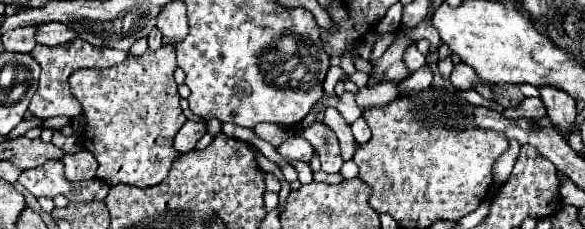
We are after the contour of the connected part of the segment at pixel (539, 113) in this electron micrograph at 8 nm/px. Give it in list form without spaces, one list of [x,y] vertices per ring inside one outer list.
[[[524,98],[516,108],[508,108],[504,112],[508,112],[508,118],[536,118],[536,120],[540,120],[542,116],[546,116],[546,110],[544,110],[544,104],[540,98]]]

